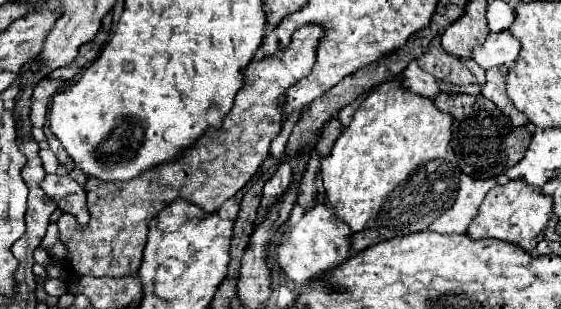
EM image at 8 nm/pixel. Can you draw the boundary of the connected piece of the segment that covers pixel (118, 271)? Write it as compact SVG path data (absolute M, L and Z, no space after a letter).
M304 25L294 31L286 49L264 59L252 59L244 69L246 85L238 91L222 129L210 129L196 145L186 149L180 159L156 167L128 183L98 183L98 179L88 179L84 187L90 211L86 231L74 223L72 215L62 215L58 219L60 239L70 251L70 273L92 277L136 275L142 263L150 221L158 217L166 203L182 197L206 211L218 211L226 199L234 197L270 155L270 143L282 131L284 123L286 89L310 75L316 63L316 47L324 35L322 31L322 25Z

